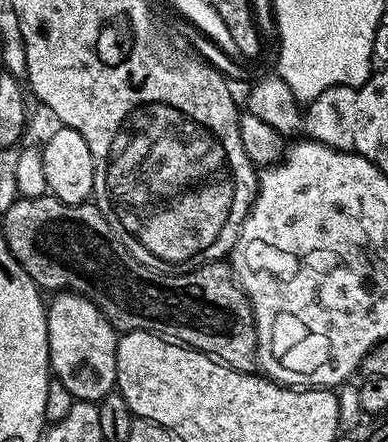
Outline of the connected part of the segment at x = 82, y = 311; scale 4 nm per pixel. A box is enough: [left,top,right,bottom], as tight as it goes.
[46,292,117,404]

